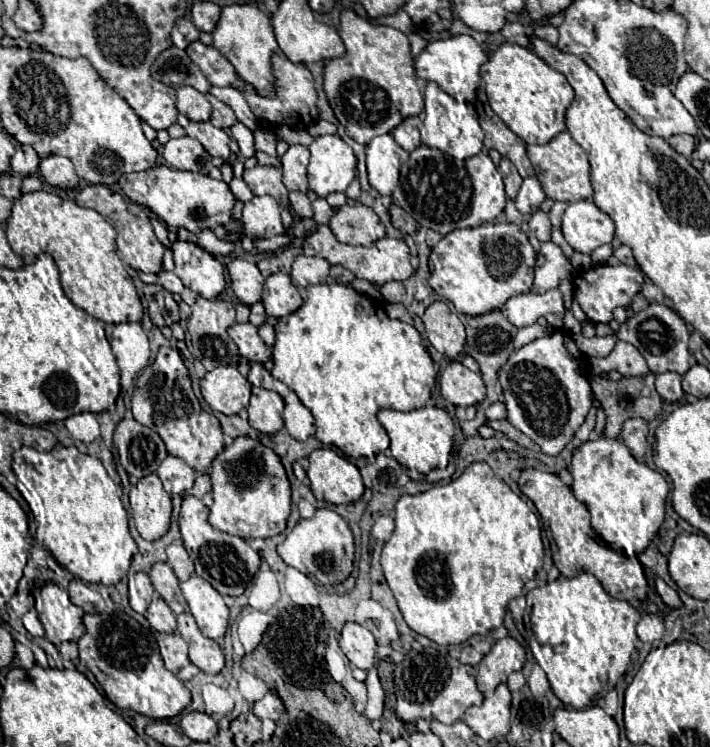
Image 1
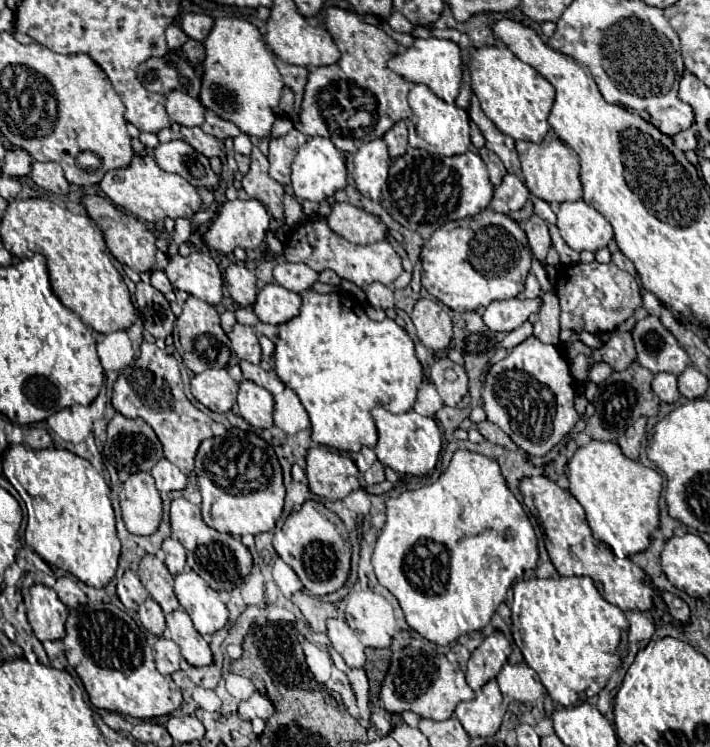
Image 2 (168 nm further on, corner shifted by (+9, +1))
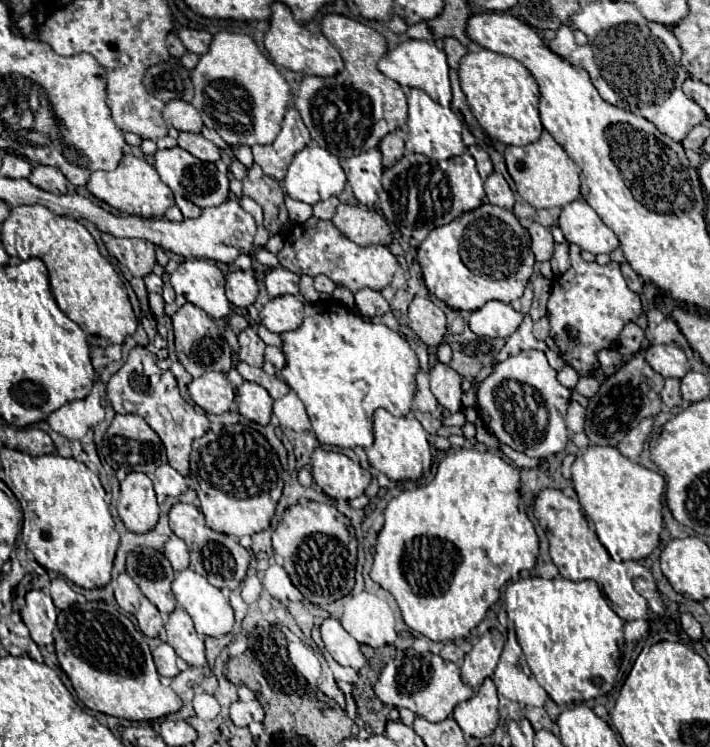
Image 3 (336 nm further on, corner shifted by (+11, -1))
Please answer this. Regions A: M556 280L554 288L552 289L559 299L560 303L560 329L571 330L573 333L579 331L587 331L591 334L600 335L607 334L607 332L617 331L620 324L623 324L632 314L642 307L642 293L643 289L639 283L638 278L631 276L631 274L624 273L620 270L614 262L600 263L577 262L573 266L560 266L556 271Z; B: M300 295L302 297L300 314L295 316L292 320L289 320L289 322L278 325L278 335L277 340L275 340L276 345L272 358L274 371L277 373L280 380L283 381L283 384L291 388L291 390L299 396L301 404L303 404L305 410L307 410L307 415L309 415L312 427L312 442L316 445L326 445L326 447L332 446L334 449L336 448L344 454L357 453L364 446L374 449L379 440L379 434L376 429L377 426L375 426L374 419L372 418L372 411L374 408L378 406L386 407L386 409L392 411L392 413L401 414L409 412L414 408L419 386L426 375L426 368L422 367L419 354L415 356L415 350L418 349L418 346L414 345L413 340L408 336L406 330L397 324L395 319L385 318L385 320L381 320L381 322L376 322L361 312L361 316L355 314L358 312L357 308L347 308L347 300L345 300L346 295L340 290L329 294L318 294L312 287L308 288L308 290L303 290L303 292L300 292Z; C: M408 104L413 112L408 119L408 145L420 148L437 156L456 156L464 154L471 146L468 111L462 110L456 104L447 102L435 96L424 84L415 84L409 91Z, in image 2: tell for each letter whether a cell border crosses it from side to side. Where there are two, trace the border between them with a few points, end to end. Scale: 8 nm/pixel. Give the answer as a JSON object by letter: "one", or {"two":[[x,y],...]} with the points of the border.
{"A":"one","B":"one","C":"one"}

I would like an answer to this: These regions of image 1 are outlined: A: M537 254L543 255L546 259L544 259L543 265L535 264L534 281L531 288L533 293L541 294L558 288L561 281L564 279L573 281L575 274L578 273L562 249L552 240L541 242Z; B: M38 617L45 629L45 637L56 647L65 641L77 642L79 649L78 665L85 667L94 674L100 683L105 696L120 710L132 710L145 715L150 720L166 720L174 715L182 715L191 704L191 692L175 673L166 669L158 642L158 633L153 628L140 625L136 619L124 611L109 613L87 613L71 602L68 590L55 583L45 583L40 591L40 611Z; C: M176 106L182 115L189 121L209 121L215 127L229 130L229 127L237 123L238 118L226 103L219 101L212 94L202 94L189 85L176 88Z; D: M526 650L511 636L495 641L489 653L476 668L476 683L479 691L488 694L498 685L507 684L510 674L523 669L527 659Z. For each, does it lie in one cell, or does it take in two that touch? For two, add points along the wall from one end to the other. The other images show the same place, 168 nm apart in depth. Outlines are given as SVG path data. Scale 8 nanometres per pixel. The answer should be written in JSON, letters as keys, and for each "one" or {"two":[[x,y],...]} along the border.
{"A":"one","B":{"two":[[85,614],[82,617],[85,631],[76,641]]},"C":{"two":[[205,94],[205,97],[211,104],[210,119]]},"D":"one"}

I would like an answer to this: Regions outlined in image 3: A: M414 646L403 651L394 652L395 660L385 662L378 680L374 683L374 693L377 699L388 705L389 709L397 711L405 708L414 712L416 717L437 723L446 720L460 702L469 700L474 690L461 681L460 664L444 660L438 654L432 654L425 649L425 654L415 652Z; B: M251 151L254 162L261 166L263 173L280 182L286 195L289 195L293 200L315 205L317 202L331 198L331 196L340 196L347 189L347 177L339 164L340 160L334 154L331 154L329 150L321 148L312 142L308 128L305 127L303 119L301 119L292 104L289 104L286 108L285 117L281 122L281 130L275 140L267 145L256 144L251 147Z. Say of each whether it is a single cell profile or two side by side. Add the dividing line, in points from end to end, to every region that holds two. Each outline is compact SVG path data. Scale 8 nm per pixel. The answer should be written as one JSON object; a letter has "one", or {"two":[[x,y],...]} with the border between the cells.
{"A":"one","B":{"two":[[311,142],[305,145],[292,158],[281,183]]}}

